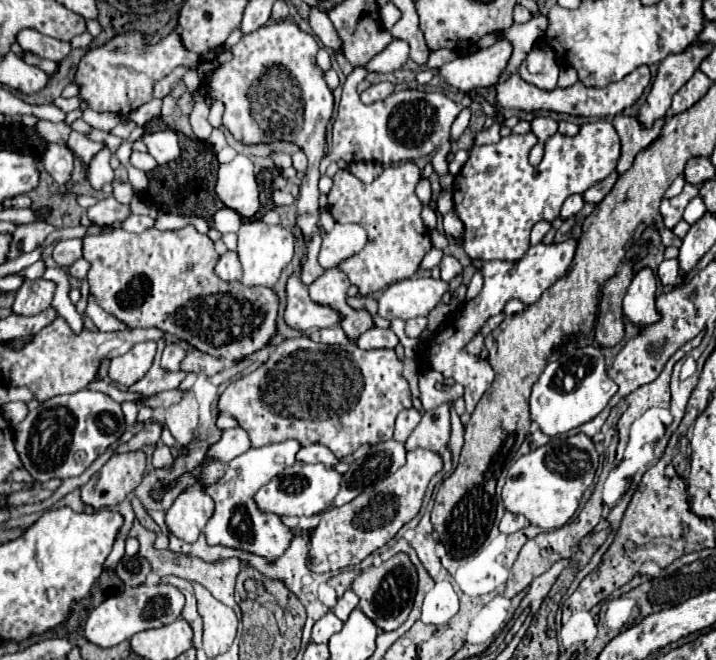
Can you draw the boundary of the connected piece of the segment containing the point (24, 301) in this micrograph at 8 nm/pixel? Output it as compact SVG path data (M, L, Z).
M34 279L34 281L24 281L24 285L18 289L12 313L16 315L38 315L44 309L50 307L52 297L54 297L56 285L46 279Z

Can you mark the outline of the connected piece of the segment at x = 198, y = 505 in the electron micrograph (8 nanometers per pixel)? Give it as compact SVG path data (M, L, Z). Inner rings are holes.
M192 487L174 501L166 513L166 525L172 535L186 543L194 543L204 531L206 521L214 513L214 501L208 493Z

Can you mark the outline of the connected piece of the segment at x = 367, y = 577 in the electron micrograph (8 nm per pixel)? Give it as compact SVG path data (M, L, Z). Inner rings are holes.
M396 553L388 561L384 561L378 567L368 567L364 569L352 583L352 591L360 597L358 609L376 623L382 631L394 631L398 629L410 615L414 595L416 595L416 585L418 585L418 573L416 567L412 565L410 557L406 553Z

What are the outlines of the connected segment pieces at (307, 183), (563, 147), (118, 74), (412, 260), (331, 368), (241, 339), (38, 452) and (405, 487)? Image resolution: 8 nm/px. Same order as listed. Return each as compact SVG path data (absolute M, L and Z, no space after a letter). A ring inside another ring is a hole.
M274 21L270 25L260 27L258 31L244 35L234 47L234 59L220 65L214 75L210 77L208 83L208 95L212 99L218 99L226 105L224 111L224 121L222 125L234 135L236 141L254 145L254 143L270 143L270 141L294 141L308 157L308 169L302 177L302 189L300 197L296 201L296 225L302 231L304 243L308 243L314 235L320 233L318 227L318 165L320 159L324 157L324 147L326 147L326 125L332 117L332 107L334 107L334 97L332 91L328 89L324 81L322 69L316 65L316 51L318 43L312 35L304 33L294 21Z
M600 119L594 123L580 125L576 135L554 133L544 143L544 159L538 167L528 163L530 149L538 143L534 133L508 135L494 145L474 145L470 149L470 159L454 179L454 211L464 223L464 251L474 261L518 261L530 247L530 231L538 221L552 223L566 197L574 193L584 193L598 181L606 179L618 163L620 157L620 137L610 121Z
M174 29L158 43L148 43L150 35L140 31L130 31L112 37L102 47L90 49L76 69L74 83L78 85L78 97L94 111L112 111L118 115L128 115L140 105L152 99L152 87L158 79L166 77L178 65L198 65L198 55L184 49L180 33Z
M412 161L384 169L384 173L368 185L344 169L334 175L334 185L328 193L330 215L336 223L358 223L368 231L366 247L338 265L350 283L360 289L360 295L370 295L394 281L412 277L420 269L422 257L432 249L430 231L420 217L422 203L414 193L418 181L420 169Z
M294 337L294 339L286 339L280 345L276 345L276 349L270 353L270 357L268 357L266 363L262 363L256 371L240 377L236 381L232 381L224 389L224 393L220 395L220 399L218 399L218 411L220 413L228 413L230 417L234 417L238 421L238 425L248 433L252 447L264 447L264 445L282 443L282 441L288 441L288 439L296 439L302 447L308 447L308 445L314 445L314 443L322 443L322 445L326 445L336 455L338 461L350 457L364 443L376 445L376 443L384 443L384 441L392 439L396 415L402 409L408 409L408 407L412 407L412 395L410 395L408 381L402 377L402 361L396 357L394 351L390 351L390 349L364 351L356 343L348 343L348 345L324 345L324 343L314 343L310 337Z
M192 225L176 231L158 231L152 227L144 233L114 229L112 233L84 237L84 259L92 265L86 277L90 283L90 293L106 313L114 315L128 329L156 327L186 339L198 351L212 357L222 357L230 363L266 347L276 335L276 293L266 287L242 287L242 283L226 283L218 279L214 273L214 265L218 261L214 243Z
M76 391L70 395L58 395L14 427L14 445L24 469L34 481L46 483L54 477L68 479L80 475L90 463L102 455L112 443L116 443L126 431L126 421L120 405L98 391Z
M414 449L408 453L404 467L400 467L384 481L376 483L370 491L358 495L358 499L342 507L324 511L318 527L310 535L308 569L314 573L326 573L326 571L354 567L370 553L384 547L398 533L398 529L420 511L426 487L440 469L442 469L442 459L438 453L426 449Z

